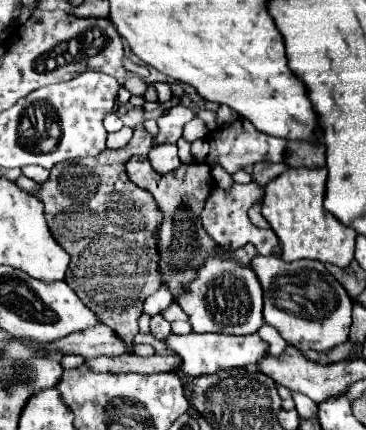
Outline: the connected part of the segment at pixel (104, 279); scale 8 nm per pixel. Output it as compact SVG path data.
M140 126L134 128L132 140L118 150L106 148L102 154L94 158L82 158L74 162L60 162L50 170L48 182L36 192L36 196L46 206L46 222L56 238L56 242L70 254L70 266L66 270L66 284L78 294L78 298L96 312L102 324L110 326L116 336L130 350L134 344L134 336L138 334L138 318L142 314L142 302L146 296L154 294L160 288L158 278L158 252L154 246L154 230L162 220L162 212L158 210L150 192L138 188L126 176L128 158L140 154L146 156L152 150L152 134Z

